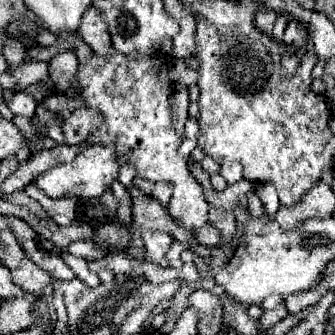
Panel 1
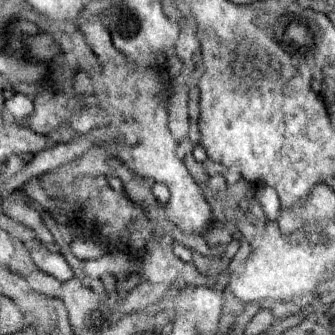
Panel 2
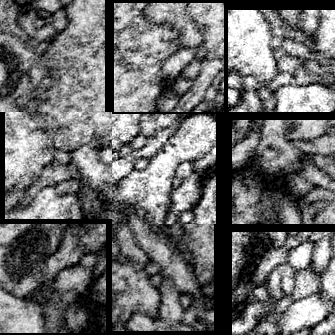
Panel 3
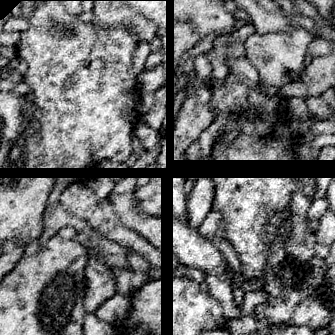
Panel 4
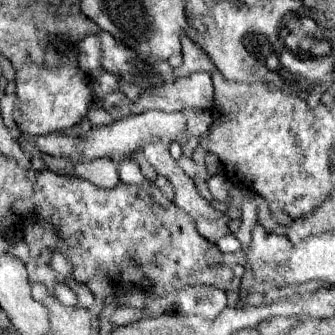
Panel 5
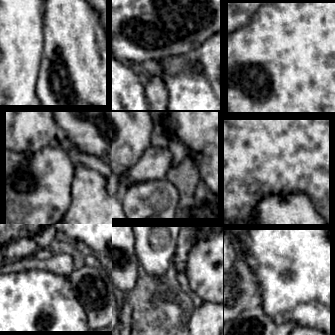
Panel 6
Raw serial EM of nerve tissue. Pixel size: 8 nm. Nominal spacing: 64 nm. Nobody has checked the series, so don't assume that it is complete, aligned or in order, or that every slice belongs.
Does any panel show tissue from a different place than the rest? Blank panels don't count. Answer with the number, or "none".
6

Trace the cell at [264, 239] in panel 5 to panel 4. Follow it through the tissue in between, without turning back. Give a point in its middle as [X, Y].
[182, 39]

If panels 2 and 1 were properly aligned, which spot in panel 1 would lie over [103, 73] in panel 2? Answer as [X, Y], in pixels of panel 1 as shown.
[103, 73]

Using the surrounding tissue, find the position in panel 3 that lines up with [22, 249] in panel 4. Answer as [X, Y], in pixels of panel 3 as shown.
[18, 186]

